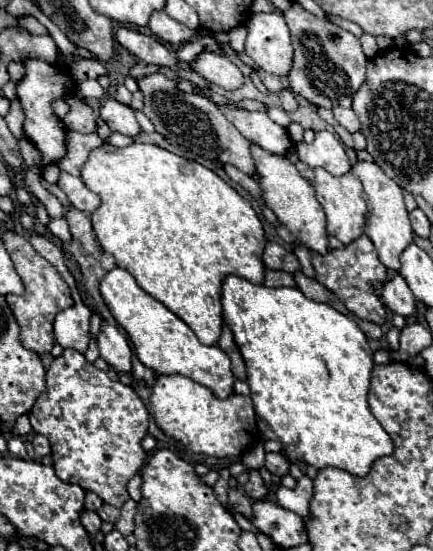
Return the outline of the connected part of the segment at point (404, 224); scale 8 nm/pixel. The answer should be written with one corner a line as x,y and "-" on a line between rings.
359,161
353,167
353,173
361,179
365,195
367,195
367,225
365,225
365,235
373,241
377,253
379,253
379,261
387,267
397,271
399,269
399,255
405,251
405,247
409,243
413,243
413,235
411,235
411,223
407,217
407,209
403,203
403,189
389,179
379,165
375,163
367,163
367,161

